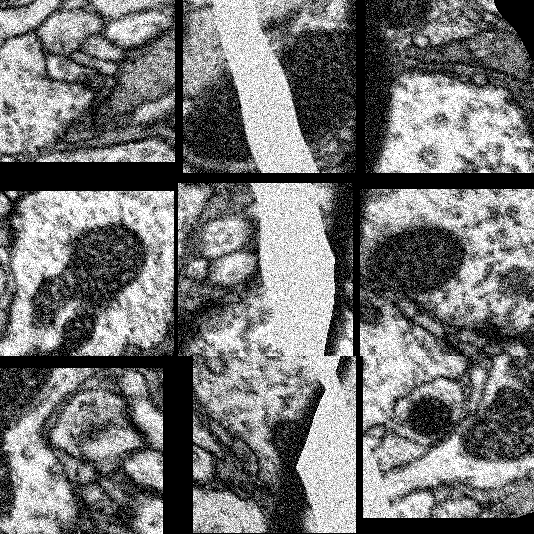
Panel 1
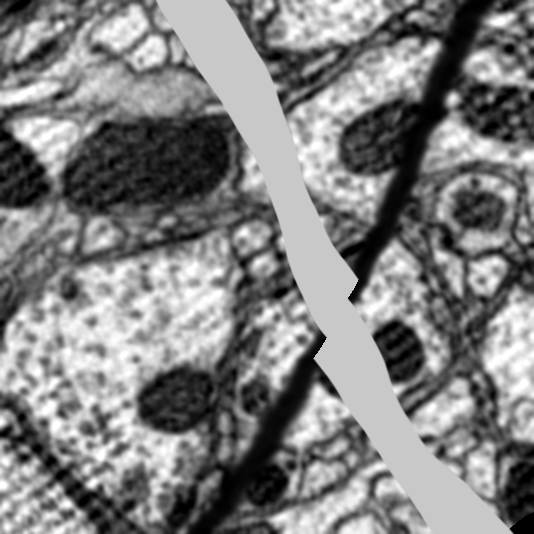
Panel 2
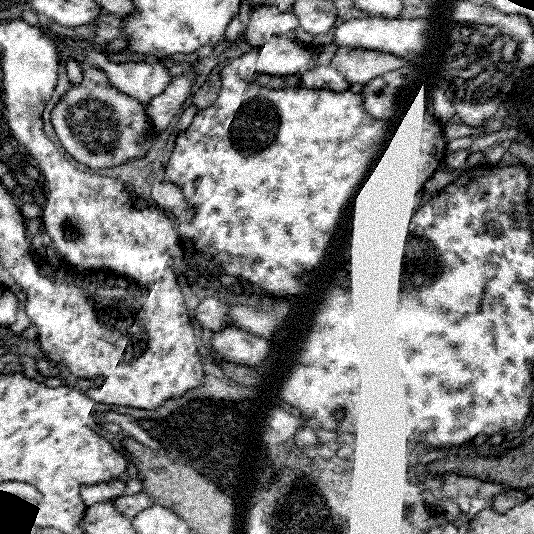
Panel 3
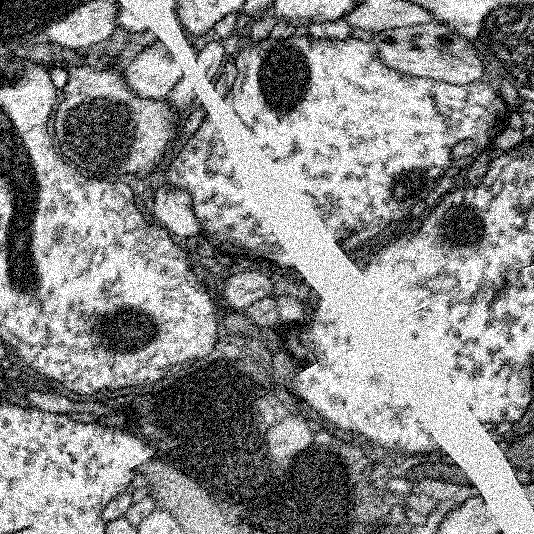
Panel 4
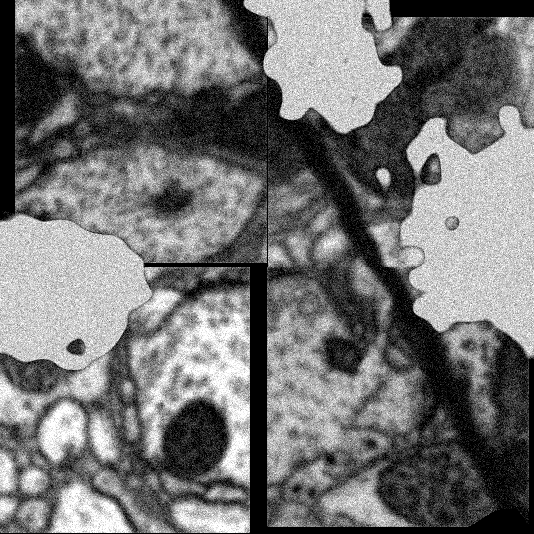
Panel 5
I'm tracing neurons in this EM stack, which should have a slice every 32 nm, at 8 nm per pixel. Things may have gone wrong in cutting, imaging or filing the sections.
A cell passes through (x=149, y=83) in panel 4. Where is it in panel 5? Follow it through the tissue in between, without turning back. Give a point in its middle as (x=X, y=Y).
(x=62, y=436)

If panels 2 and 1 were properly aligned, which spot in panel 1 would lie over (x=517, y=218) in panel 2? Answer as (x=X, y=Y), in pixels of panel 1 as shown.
(x=74, y=460)

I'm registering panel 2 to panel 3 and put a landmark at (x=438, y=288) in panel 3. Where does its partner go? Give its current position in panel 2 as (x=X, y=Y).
(x=134, y=401)

